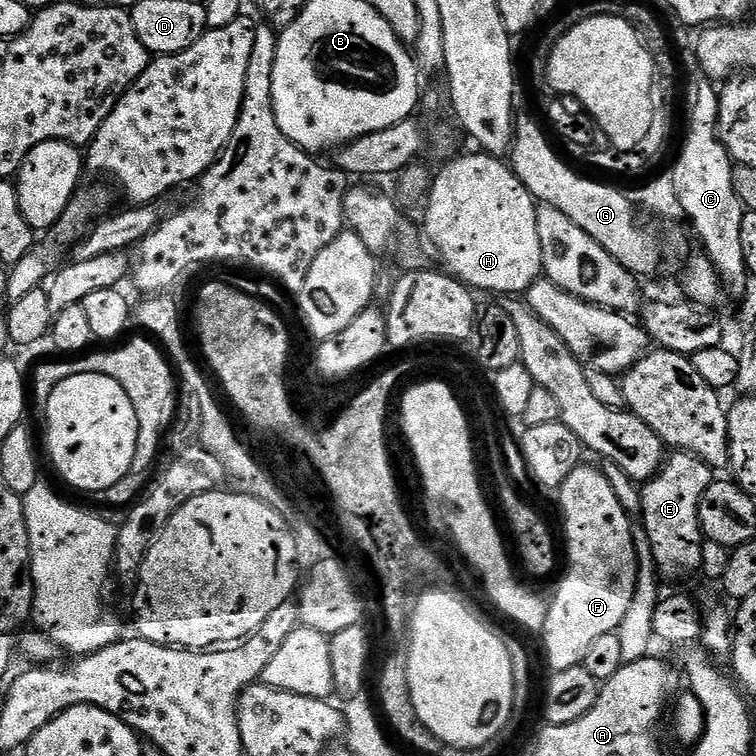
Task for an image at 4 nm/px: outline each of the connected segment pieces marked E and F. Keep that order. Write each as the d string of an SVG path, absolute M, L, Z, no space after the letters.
M673 451L660 471L643 485L639 515L644 516L643 535L654 550L657 573L668 580L684 580L697 575L702 562L704 532L700 528L702 494L712 484L713 469L690 452Z
M581 466L559 488L564 536L568 539L568 573L550 596L548 617L542 629L544 656L549 669L570 670L583 665L590 646L601 636L620 627L636 589L637 537L632 537L633 517L618 502L618 494L599 467Z

